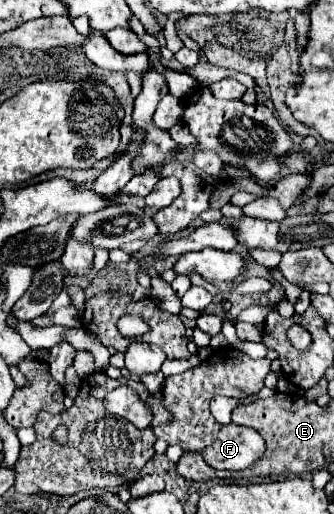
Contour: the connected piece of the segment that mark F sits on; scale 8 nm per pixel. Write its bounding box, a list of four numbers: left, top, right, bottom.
[155,348,271,470]

